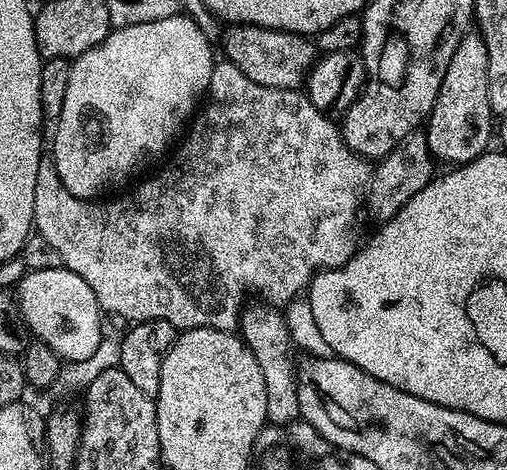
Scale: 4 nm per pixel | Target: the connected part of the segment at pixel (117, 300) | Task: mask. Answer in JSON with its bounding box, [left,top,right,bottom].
[32,62,373,332]

